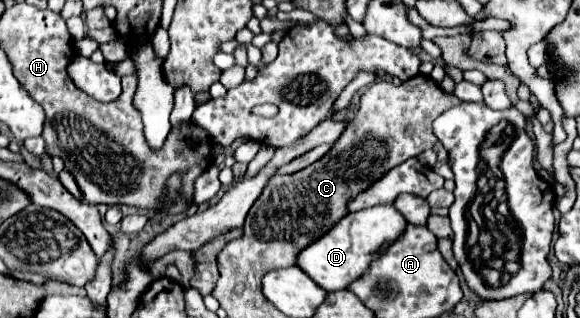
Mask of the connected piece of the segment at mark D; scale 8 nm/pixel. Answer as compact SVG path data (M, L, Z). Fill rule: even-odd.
M393 204L373 206L373 208L359 210L359 212L349 212L325 236L311 242L307 248L303 248L303 252L297 254L297 266L307 276L311 276L311 280L317 286L321 286L321 288L329 286L329 288L325 288L327 292L345 290L351 280L359 278L369 268L371 260L375 256L379 256L379 252L387 244L393 244L403 234L405 226L407 226L407 220L403 220L403 216L395 210Z

